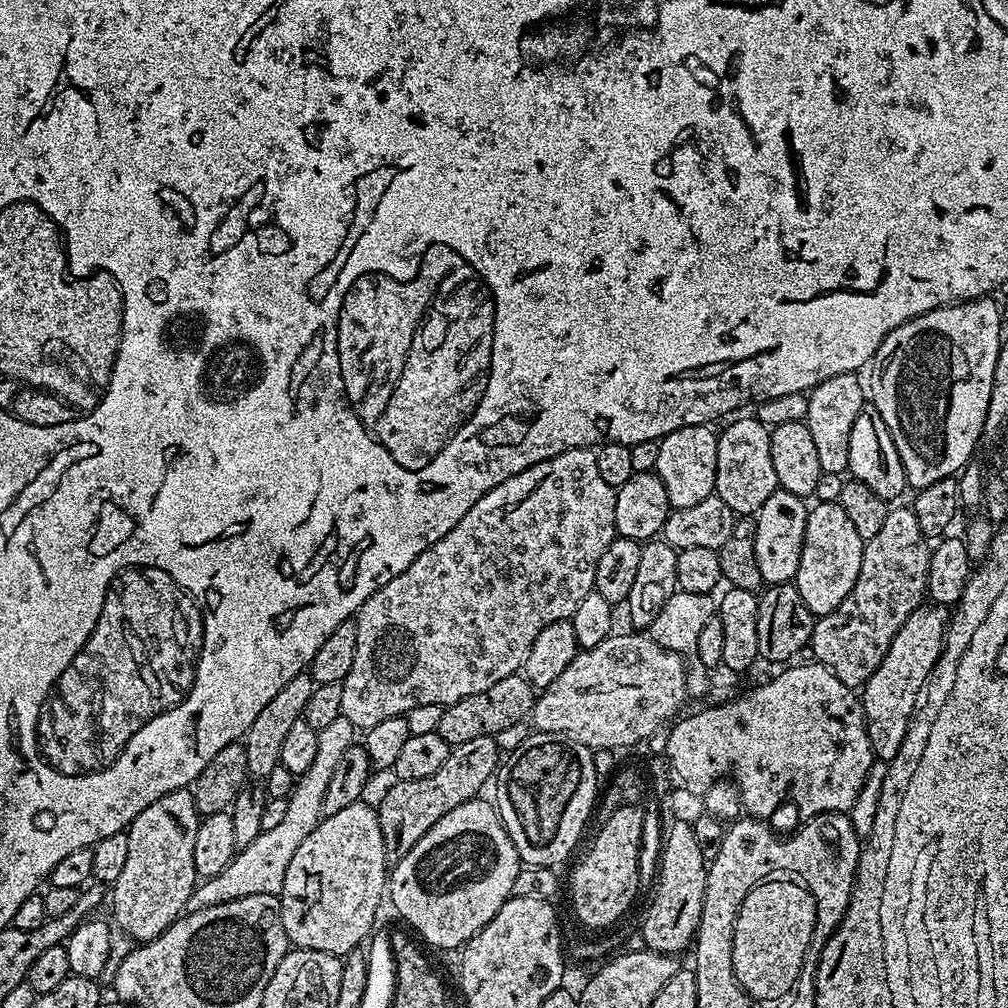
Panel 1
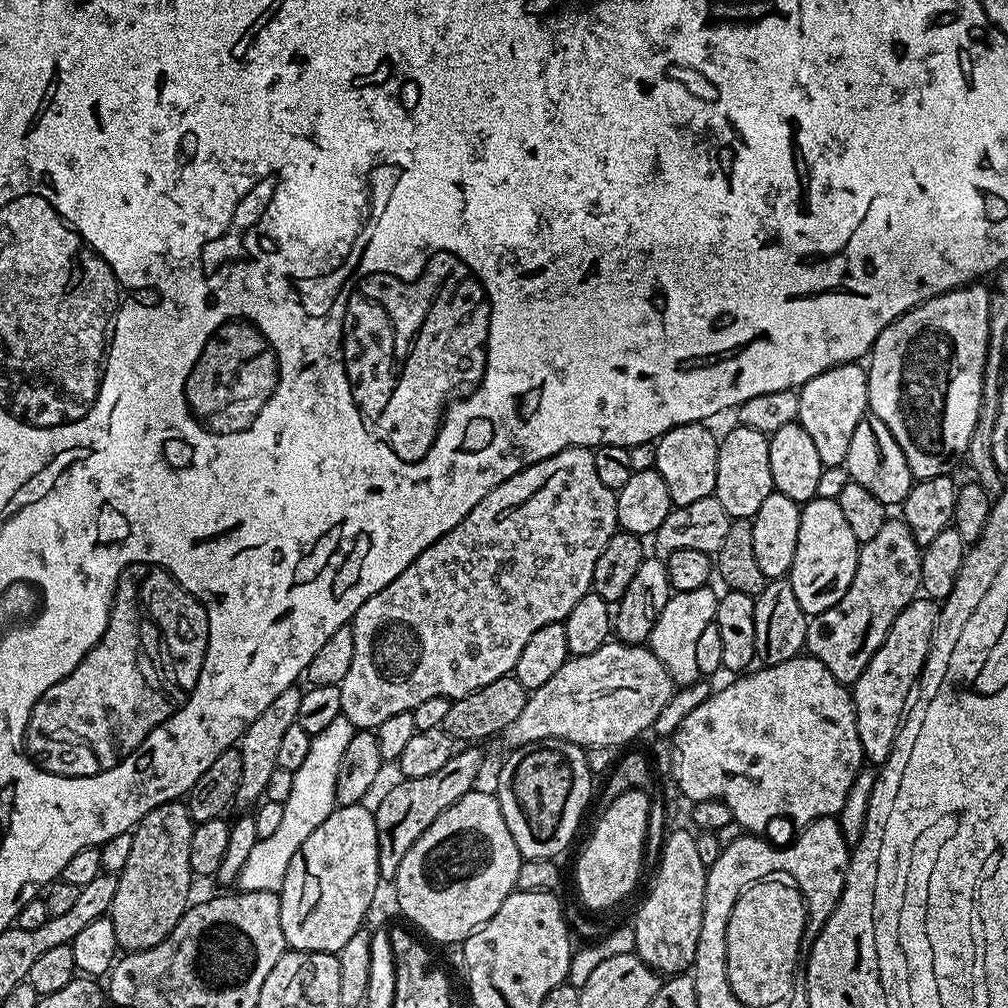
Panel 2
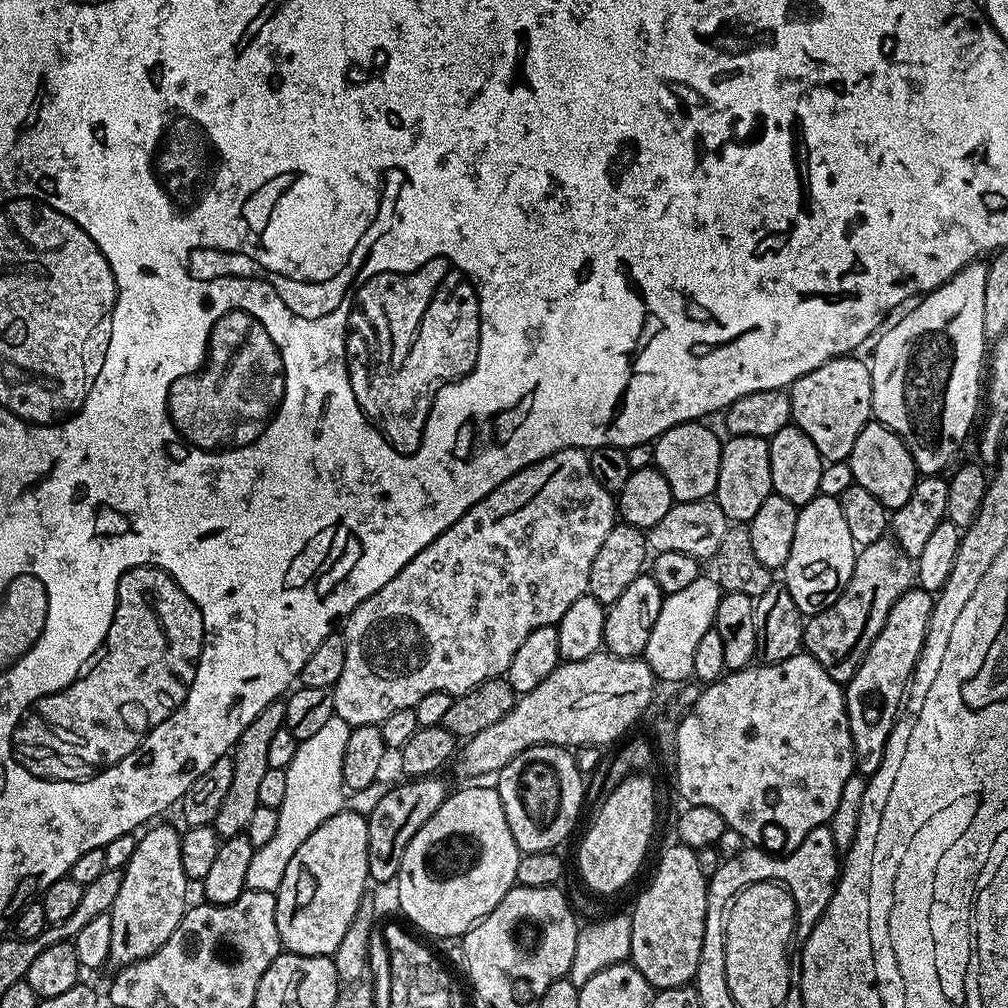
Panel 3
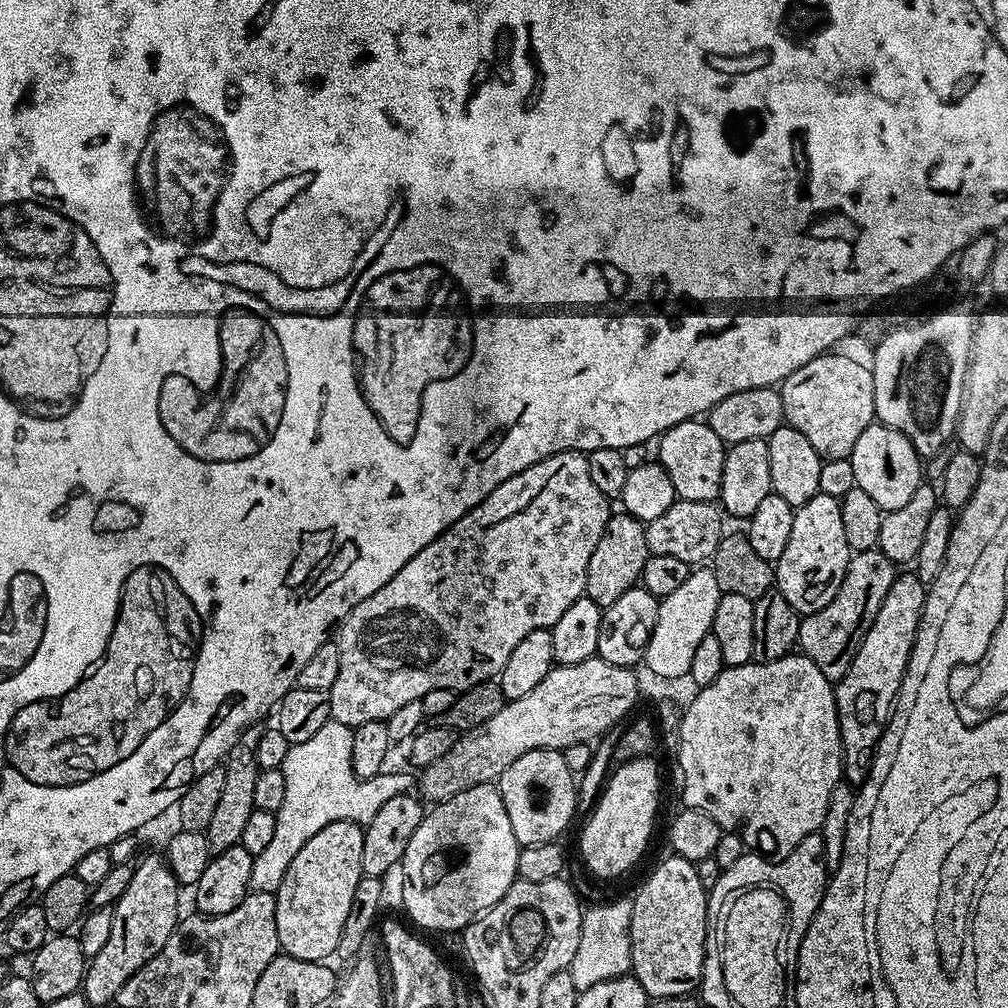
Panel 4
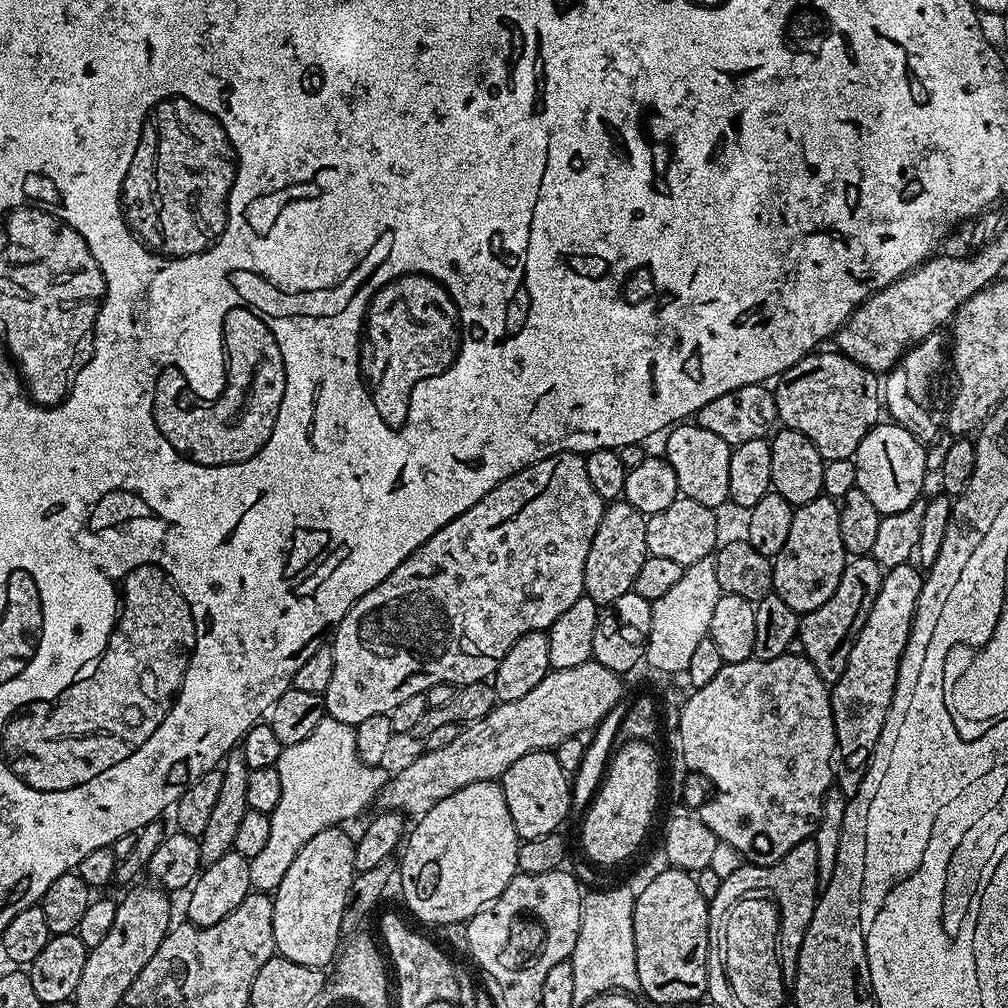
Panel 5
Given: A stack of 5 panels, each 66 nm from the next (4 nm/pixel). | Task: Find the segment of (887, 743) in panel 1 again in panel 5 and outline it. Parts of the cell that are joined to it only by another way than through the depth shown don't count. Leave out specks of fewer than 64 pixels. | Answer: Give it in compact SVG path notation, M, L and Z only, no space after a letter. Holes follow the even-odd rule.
M912 562L885 571L878 598L874 598L874 606L870 606L870 614L850 650L846 670L842 670L835 684L831 685L838 757L834 768L834 784L846 798L858 794L858 786L862 786L868 761L872 759L872 751L882 734L886 714L892 708L898 666L910 638L910 626L918 606L918 594L922 594L924 578L925 573Z

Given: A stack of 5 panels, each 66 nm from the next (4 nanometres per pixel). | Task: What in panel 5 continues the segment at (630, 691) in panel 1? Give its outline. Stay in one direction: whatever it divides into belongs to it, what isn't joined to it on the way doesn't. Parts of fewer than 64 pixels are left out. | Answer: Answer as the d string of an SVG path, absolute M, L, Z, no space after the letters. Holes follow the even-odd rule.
M590 659L582 666L574 666L570 670L549 671L548 676L542 678L542 682L534 686L534 690L530 690L530 694L514 702L497 703L496 707L490 710L490 714L461 727L458 738L442 746L442 750L421 751L421 756L414 757L397 776L395 773L385 784L378 797L379 807L384 810L402 810L405 817L419 818L425 816L434 806L438 806L442 798L450 798L450 794L462 790L462 786L487 780L499 781L504 772L510 770L514 762L518 762L518 758L531 752L555 750L558 742L562 742L565 738L595 729L610 714L611 708L622 700L624 691L626 691L626 685L621 673L606 670L606 666L602 666L597 660Z

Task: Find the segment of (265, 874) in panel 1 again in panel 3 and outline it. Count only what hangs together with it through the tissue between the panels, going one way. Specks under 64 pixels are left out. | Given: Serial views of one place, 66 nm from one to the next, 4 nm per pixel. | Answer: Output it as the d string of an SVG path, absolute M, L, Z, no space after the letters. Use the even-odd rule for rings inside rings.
M332 716L330 722L325 722L311 738L299 741L296 745L296 753L290 762L290 766L284 769L286 774L286 799L282 806L276 809L278 814L278 830L274 833L274 839L266 842L266 846L255 849L250 858L250 870L246 870L246 882L253 892L276 893L282 886L282 877L286 875L286 866L290 866L290 858L298 851L298 846L326 822L326 818L334 818L334 814L345 811L344 796L346 789L342 778L342 754L346 751L346 738L350 738L350 725L342 722L342 718Z

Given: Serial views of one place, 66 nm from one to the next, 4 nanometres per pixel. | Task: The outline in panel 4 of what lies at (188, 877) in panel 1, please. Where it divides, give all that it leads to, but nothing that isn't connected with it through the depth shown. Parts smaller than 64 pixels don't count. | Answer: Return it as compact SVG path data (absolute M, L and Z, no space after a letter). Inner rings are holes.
M163 855L148 856L136 864L130 884L112 908L114 922L110 925L110 938L106 946L102 946L102 950L87 961L82 995L89 1005L111 1005L118 990L122 990L133 974L142 970L142 966L146 966L146 962L150 962L150 958L166 946L170 934L182 919L180 892L182 885L174 878Z

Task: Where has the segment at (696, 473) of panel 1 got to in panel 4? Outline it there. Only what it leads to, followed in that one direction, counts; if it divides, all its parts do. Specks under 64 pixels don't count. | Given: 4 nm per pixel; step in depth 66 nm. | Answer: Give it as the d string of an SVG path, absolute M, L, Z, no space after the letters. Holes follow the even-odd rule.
M700 418L683 420L668 428L659 437L658 462L670 474L677 497L690 502L712 502L719 497L722 486L722 466L726 445L714 434L714 430Z

